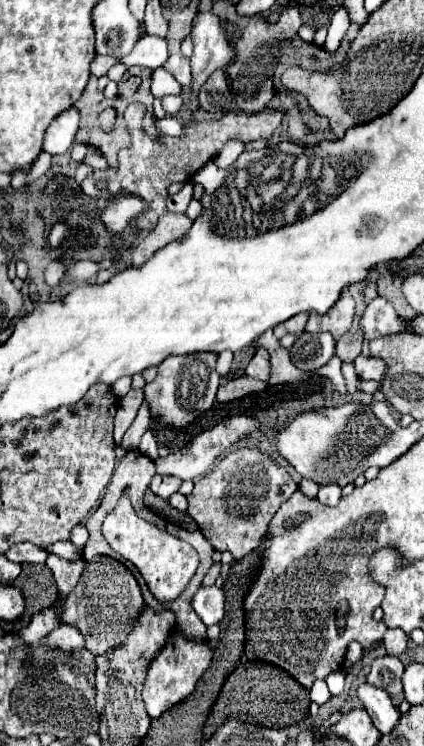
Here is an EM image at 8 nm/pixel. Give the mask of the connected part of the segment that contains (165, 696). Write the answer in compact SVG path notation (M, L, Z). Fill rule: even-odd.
M172 632L168 644L156 656L154 664L150 666L148 678L146 678L146 684L144 684L142 698L144 698L144 704L146 704L150 718L158 718L168 708L182 702L194 690L198 678L206 672L210 660L212 660L212 650L208 648L206 642L188 642L184 638L178 638L176 632Z

